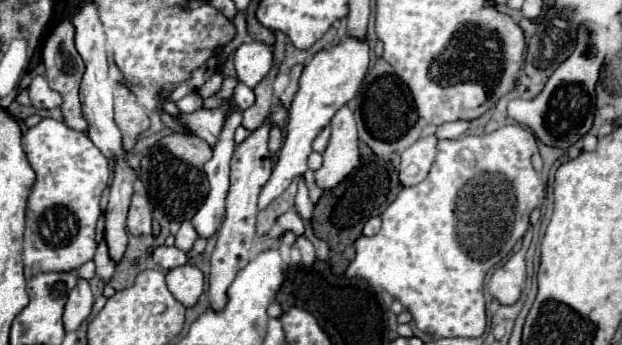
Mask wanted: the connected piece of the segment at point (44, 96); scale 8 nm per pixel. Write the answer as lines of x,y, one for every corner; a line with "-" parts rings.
36,75
30,83
30,103
36,109
52,109
62,103
62,97
60,97
60,93
56,93
48,87
48,83
42,75

